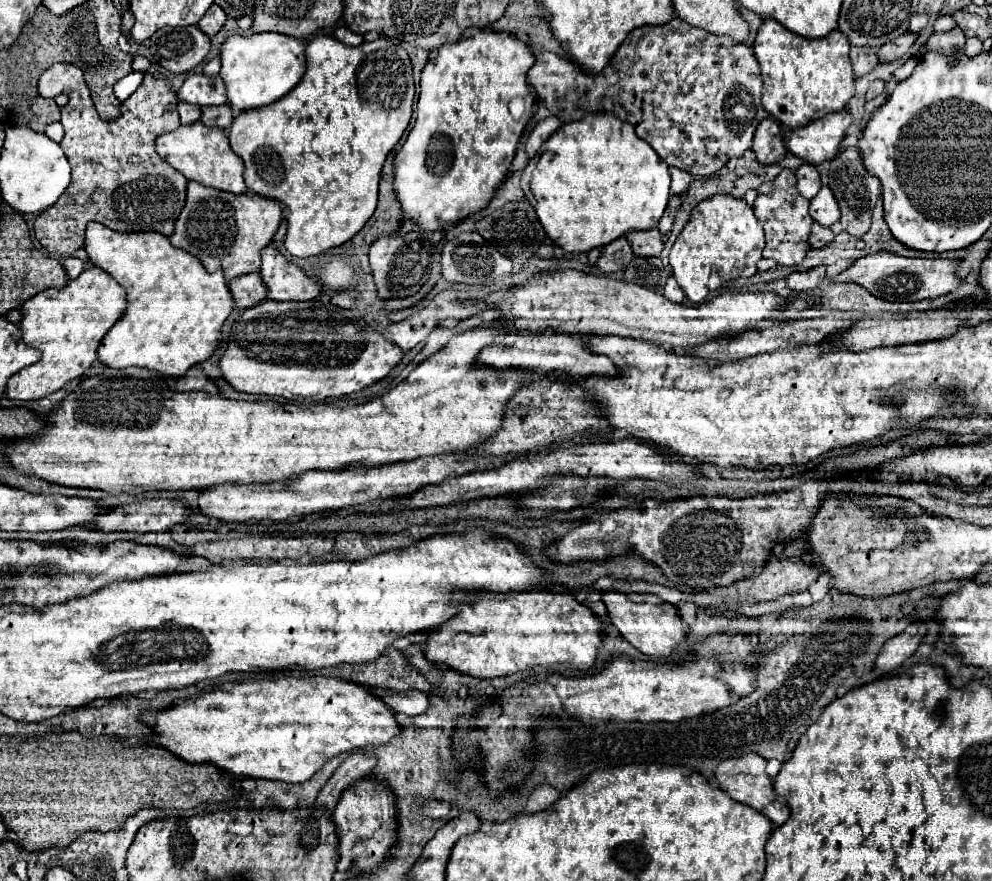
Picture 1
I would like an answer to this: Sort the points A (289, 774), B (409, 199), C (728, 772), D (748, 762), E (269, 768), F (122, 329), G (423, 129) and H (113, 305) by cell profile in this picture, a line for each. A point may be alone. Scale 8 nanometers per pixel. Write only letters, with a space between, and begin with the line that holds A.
A E
B G
C D
F
H

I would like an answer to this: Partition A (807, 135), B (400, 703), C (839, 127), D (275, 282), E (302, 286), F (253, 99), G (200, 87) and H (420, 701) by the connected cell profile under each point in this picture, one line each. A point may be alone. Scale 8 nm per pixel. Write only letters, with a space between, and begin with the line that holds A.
A C
B H
D E
F
G

